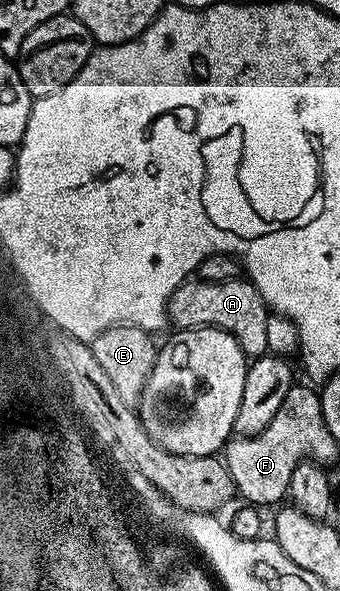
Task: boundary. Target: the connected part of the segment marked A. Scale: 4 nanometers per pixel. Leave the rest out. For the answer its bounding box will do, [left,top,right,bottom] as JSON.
[166,278,271,358]

